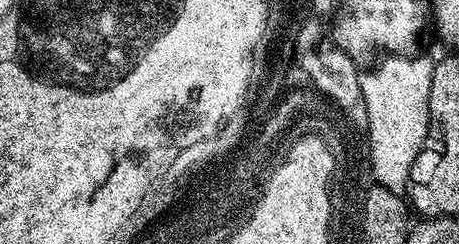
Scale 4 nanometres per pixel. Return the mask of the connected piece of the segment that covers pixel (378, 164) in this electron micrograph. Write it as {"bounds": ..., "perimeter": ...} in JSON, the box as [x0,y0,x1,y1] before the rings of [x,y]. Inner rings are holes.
{"bounds":[361,56,435,194],"perimeter":[[[385,56],[369,68],[374,70],[366,69],[361,75],[369,121],[372,177],[376,185],[385,186],[396,194],[401,194],[409,182],[409,173],[413,170],[415,160],[426,149],[425,137],[431,134],[429,97],[435,62],[434,59],[417,57]]]}

